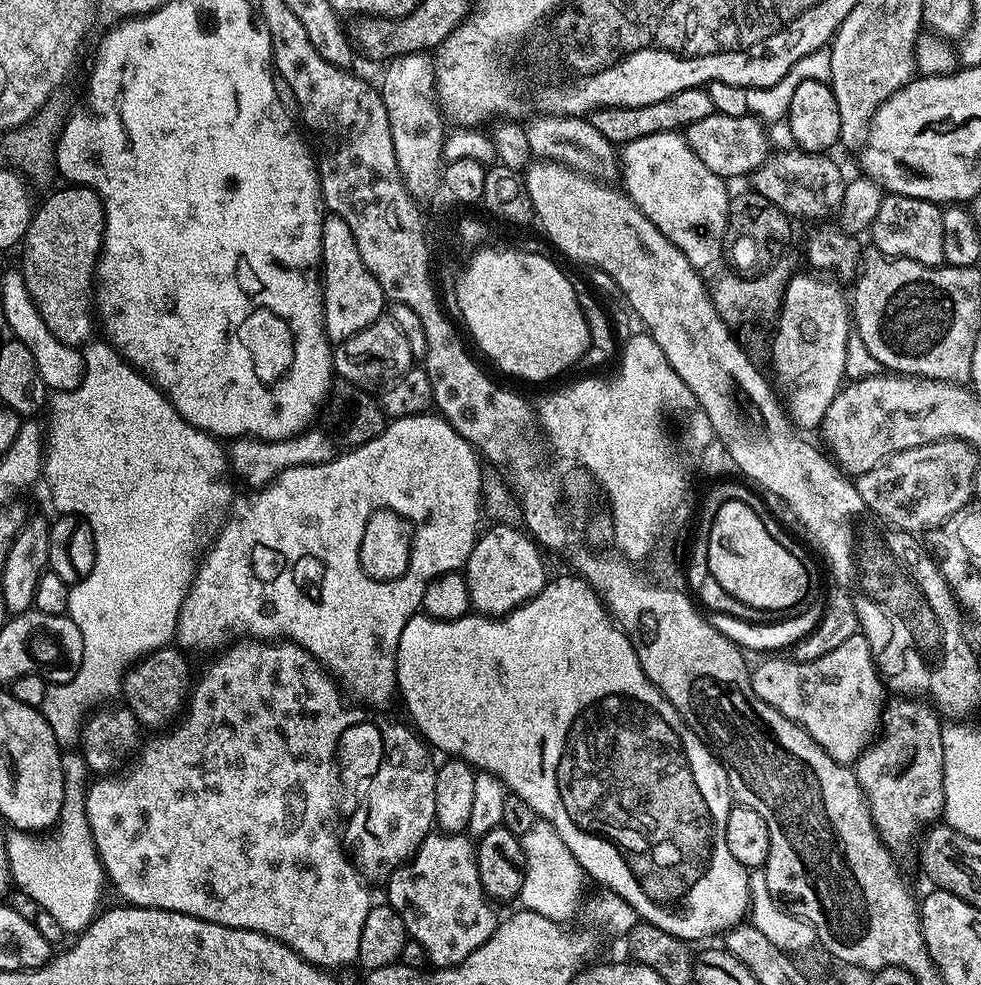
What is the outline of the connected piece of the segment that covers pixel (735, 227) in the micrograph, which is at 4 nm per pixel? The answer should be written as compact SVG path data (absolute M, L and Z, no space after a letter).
M754 190L740 192L731 197L728 202L728 229L724 235L724 246L727 259L732 259L732 264L737 273L748 274L753 270L760 270L769 263L770 258L792 236L793 221L770 198L758 194Z

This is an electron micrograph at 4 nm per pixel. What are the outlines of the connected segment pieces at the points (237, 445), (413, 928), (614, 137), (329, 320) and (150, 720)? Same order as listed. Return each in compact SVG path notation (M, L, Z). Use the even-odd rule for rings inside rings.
M309 427L285 440L258 440L251 436L229 439L226 444L226 459L231 475L234 474L242 483L249 484L249 489L259 490L278 474L294 466L325 464L335 460L338 455L337 441L323 427L316 427Z
M429 834L420 843L416 855L399 870L393 872L386 881L388 897L386 903L389 908L402 918L409 937L421 944L428 955L428 963L433 969L455 968L467 956L474 954L478 946L482 946L496 932L498 915L478 878L476 865L476 849L473 841L464 834Z
M687 88L670 98L662 98L662 102L650 102L650 106L610 106L598 108L591 113L590 119L594 130L602 134L613 146L623 146L638 138L646 138L646 134L662 134L687 129L689 124L702 122L702 118L710 118L716 111L708 88Z
M325 215L322 226L322 287L324 289L324 327L341 337L366 330L370 322L380 319L386 312L386 297L382 286L370 274L362 254L358 254L358 242L350 234L350 226L342 218ZM336 331L336 332L335 332Z
M169 646L149 652L143 660L136 661L128 669L124 676L122 700L145 729L167 729L181 719L194 684L194 676L188 673L187 659L189 657L179 647Z

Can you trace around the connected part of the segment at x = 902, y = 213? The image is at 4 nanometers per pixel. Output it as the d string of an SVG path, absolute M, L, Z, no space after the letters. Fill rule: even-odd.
M888 194L881 199L878 212L870 229L871 247L890 257L906 258L922 262L922 266L941 267L942 254L942 208L922 198L910 198Z

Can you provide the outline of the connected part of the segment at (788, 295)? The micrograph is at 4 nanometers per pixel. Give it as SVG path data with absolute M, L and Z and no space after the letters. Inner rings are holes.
M800 274L793 275L792 281L786 286L784 291L784 300L780 303L780 311L774 321L774 327L776 327L776 333L772 336L772 372L771 375L776 375L775 383L778 385L779 395L782 397L783 403L786 405L786 415L793 425L797 429L800 428L812 428L812 430L819 429L822 418L826 414L826 409L830 407L830 402L834 402L836 395L840 393L842 385L845 383L846 377L844 377L844 367L848 364L848 332L850 336L850 304L844 296L840 293L841 285L833 282L828 278L821 278L816 276L800 276Z

